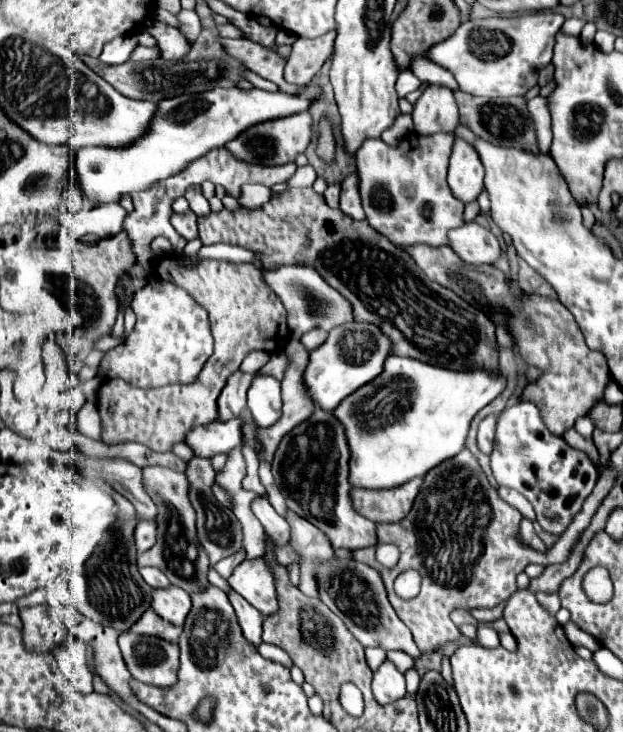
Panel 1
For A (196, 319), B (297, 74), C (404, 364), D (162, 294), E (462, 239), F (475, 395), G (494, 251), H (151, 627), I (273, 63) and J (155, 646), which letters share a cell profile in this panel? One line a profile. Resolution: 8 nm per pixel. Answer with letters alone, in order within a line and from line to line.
A D
B
C F
E G
H
I
J

